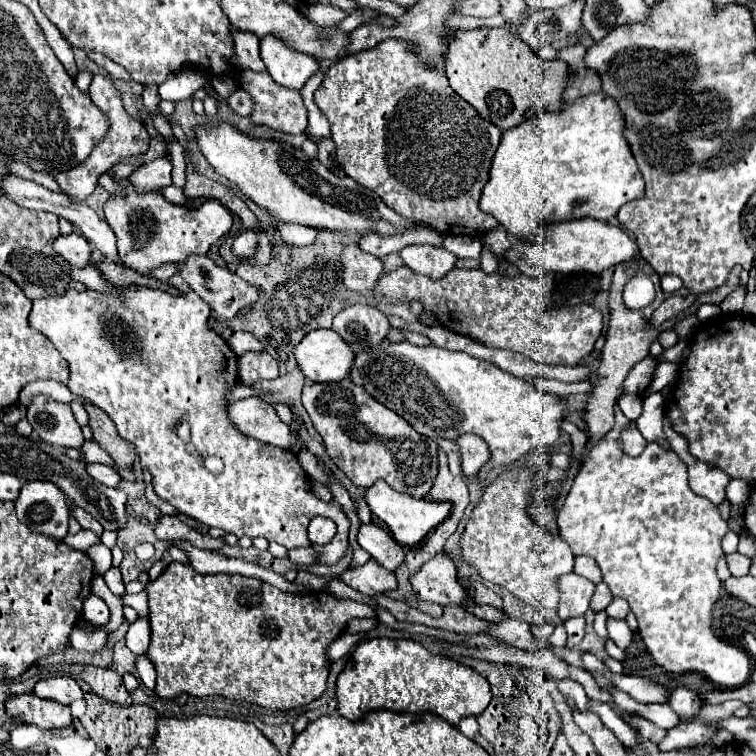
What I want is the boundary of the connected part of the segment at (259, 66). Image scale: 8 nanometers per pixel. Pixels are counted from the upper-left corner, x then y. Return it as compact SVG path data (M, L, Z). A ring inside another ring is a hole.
M237 28L231 30L231 38L233 38L231 62L243 70L265 72L265 64L259 58L259 38L255 34L249 34Z

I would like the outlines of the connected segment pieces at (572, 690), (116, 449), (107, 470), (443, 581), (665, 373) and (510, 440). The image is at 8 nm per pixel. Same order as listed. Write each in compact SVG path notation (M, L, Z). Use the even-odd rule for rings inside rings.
M565 678L565 680L555 680L555 686L557 686L557 690L559 690L563 696L571 698L579 710L585 710L587 694L585 694L585 690L583 690L581 684L577 684L577 682Z
M81 400L81 402L89 414L89 426L93 430L93 440L115 460L117 468L129 468L133 464L133 460L137 458L135 446L125 442L117 434L113 420L103 410L99 410L97 406L93 406L87 400Z
M87 464L87 472L91 478L97 478L101 484L105 486L117 486L121 482L121 476L115 468L107 466L107 464Z
M439 554L435 564L423 564L409 580L421 600L439 606L461 606L467 610L467 592L459 584L457 570L449 556Z
M659 362L651 374L651 380L649 380L649 388L645 390L645 394L653 394L661 388L665 388L667 384L675 382L677 380L677 372L679 372L679 364L675 362Z
M411 342L381 344L381 348L369 348L355 354L353 370L349 378L363 386L375 400L403 416L419 434L433 440L455 440L461 434L481 436L493 454L493 466L507 466L519 460L523 454L537 446L549 446L559 440L561 424L567 418L569 402L557 394L537 390L531 382L521 380L491 362L477 360L465 352L451 352L437 346L415 346Z

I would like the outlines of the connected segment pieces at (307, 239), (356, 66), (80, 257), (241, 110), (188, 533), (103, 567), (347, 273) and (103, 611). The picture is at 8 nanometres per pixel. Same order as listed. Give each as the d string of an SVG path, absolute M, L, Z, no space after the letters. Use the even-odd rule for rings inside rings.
M277 224L281 238L287 240L293 246L311 246L317 238L317 228L311 226L301 226L301 224Z
M387 38L379 42L377 48L337 60L317 88L315 104L331 124L339 168L343 168L349 178L375 192L399 216L431 226L437 232L461 236L479 236L499 226L493 216L481 212L479 198L489 180L501 130L481 118L459 94L453 94L445 72L421 62L413 42Z
M67 234L53 240L53 250L61 254L69 264L81 268L91 262L91 246L89 242L79 234Z
M237 88L229 98L227 98L227 102L229 102L229 106L237 112L237 114L241 114L241 116L249 116L251 112L253 112L253 98L249 96L249 92L247 90L243 90L243 88Z
M161 516L155 534L159 540L185 540L197 548L223 548L221 538L211 538L207 534L199 534L197 530L183 524L177 516Z
M101 542L93 544L93 546L87 550L87 556L93 560L96 574L103 575L111 568L111 550L109 550L107 546L103 546Z
M349 244L341 252L341 282L351 292L365 292L371 290L377 282L377 278L383 272L383 264L377 256L363 252L357 244Z
M91 594L83 602L83 618L89 620L89 622L93 622L93 624L107 624L109 618L111 618L111 612L109 612L107 604L99 596Z

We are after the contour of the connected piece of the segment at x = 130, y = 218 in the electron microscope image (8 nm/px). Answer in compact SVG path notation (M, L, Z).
M113 178L113 182L117 186L121 186L123 194L111 194L109 200L105 202L103 210L105 210L105 220L109 222L109 226L113 228L115 236L117 236L119 260L127 268L133 268L133 270L139 270L139 272L147 274L151 268L157 268L157 266L161 266L165 262L183 262L191 252L207 254L211 244L215 244L217 240L225 238L229 234L229 230L231 230L233 218L231 218L229 210L225 210L219 202L207 200L199 208L187 208L187 206L171 204L159 190L137 192L135 188L129 186L131 184L129 178Z

